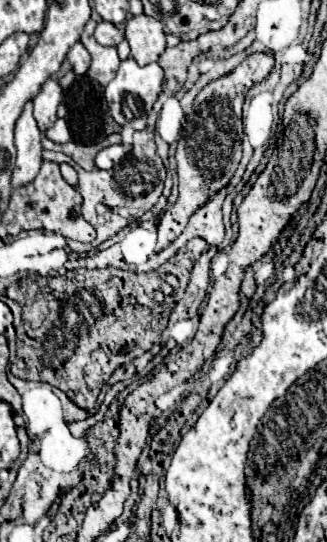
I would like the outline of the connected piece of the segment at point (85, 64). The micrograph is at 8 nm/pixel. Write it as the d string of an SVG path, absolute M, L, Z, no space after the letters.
M76 42L76 44L70 48L68 60L70 60L70 64L72 64L72 68L74 68L74 72L76 72L78 76L80 76L80 74L86 74L86 70L90 68L90 62L92 62L92 58L90 58L88 50L82 46L82 42Z

